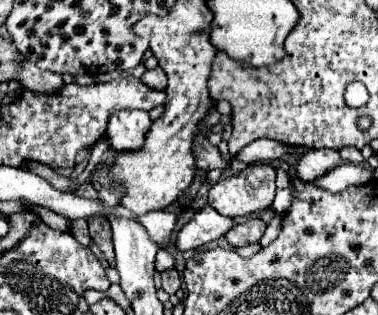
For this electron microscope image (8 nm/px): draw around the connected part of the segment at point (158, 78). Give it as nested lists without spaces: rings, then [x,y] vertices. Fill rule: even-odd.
[[[156,66],[154,70],[146,70],[142,80],[150,86],[150,88],[156,88],[156,90],[164,90],[168,86],[168,78],[164,76],[164,70],[160,66]]]

